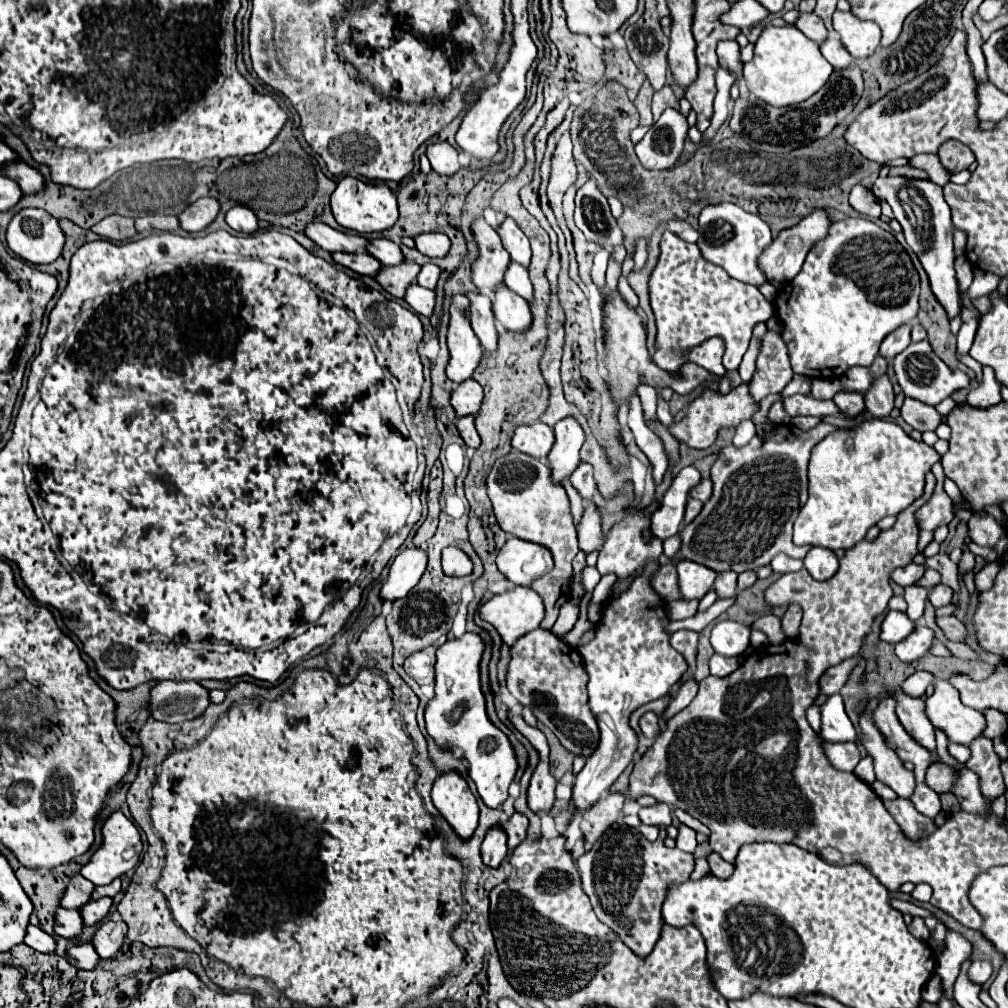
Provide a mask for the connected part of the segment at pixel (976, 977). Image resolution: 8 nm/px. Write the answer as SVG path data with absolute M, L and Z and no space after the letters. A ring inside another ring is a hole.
M976 960L970 965L968 976L973 983L983 986L991 978L991 972L993 972L993 966L989 962Z

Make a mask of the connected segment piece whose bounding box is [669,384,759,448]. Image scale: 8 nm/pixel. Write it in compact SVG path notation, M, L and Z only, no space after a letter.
M747 384L731 390L727 396L717 394L717 392L705 392L701 398L697 398L687 412L687 418L669 426L669 434L673 434L675 440L679 440L681 444L687 444L689 448L707 448L715 442L715 434L719 428L727 428L727 426L737 426L741 420L751 418L757 412L757 402L753 402Z

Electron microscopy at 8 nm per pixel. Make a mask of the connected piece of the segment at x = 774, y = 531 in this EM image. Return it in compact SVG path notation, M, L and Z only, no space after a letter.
M821 422L807 432L793 424L779 424L777 434L763 442L759 436L755 436L743 448L735 448L733 444L723 446L719 452L719 458L711 466L713 494L703 504L697 518L693 522L685 524L683 530L679 532L681 548L673 556L673 560L675 562L691 560L691 562L707 566L715 572L733 570L733 572L741 574L745 570L757 570L761 566L767 566L771 562L771 558L779 552L783 552L791 558L803 558L811 550L811 546L795 546L791 536L793 536L793 522L807 500L809 454L817 442L821 442L829 432L835 432L835 430L837 430L837 426L827 424L827 422Z

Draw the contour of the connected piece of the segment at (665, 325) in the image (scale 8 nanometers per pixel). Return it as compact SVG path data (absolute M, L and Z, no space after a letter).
M669 230L663 232L661 254L649 276L649 300L657 322L653 362L675 378L681 366L689 362L689 348L713 336L719 336L725 344L723 365L726 370L737 370L749 348L755 324L767 322L773 316L771 302L767 302L755 286L743 284L731 278L723 268L705 262L697 244L689 244Z

